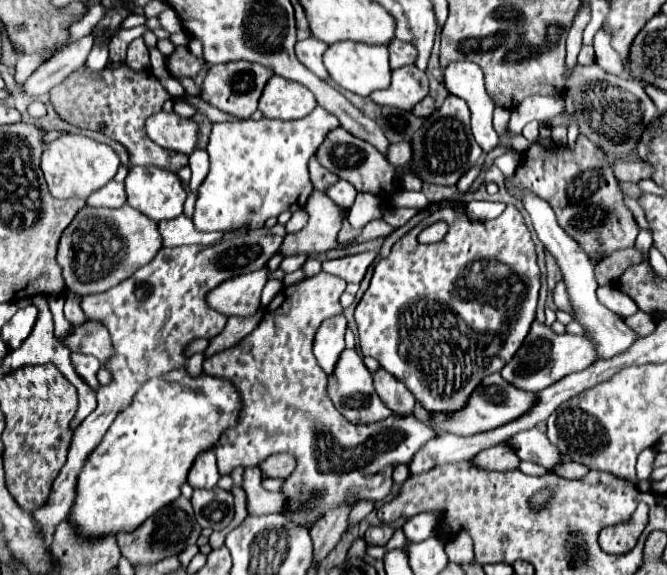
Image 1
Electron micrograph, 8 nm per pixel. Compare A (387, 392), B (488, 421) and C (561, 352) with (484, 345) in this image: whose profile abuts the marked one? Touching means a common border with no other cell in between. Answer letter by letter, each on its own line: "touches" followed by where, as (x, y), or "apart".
A: touches (400, 381)
B: touches (469, 399)
C: touches (519, 347)

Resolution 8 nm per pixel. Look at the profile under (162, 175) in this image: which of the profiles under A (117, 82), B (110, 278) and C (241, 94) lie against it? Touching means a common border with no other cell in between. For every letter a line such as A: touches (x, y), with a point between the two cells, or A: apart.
A: touches (154, 165)
B: touches (141, 212)
C: apart

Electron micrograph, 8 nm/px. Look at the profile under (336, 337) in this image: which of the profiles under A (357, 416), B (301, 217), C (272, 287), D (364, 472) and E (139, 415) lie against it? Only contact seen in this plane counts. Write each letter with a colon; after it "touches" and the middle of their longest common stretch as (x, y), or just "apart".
A: touches (337, 362)
B: apart
C: apart
D: touches (314, 341)
E: apart

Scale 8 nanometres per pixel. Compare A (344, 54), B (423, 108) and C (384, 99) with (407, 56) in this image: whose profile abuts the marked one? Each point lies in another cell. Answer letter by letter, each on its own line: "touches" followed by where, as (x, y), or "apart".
A: touches (389, 58)
B: apart
C: touches (403, 66)

